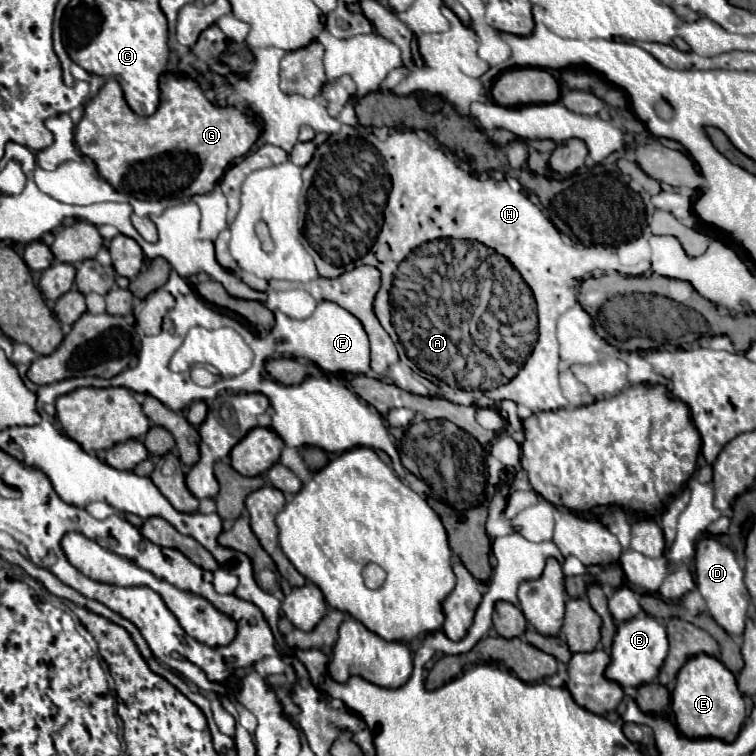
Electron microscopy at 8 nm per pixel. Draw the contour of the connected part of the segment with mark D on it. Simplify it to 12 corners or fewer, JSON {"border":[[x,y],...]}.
{"border":[[714,536],[696,546],[696,586],[712,618],[744,632],[750,602],[734,552]]}

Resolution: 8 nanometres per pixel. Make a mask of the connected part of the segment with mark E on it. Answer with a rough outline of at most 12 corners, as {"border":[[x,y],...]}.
{"border":[[692,656],[672,690],[690,738],[736,740],[746,718],[736,676]]}

